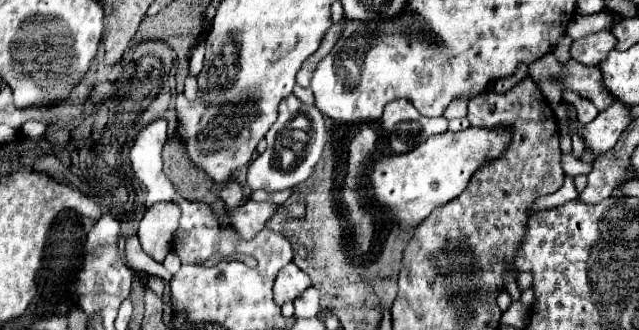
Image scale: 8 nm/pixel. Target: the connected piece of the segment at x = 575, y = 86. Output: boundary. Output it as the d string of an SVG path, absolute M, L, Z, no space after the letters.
M548 53L548 55L544 55L542 59L538 59L530 65L528 77L540 87L544 99L550 103L552 109L558 107L558 101L560 101L560 97L566 89L570 89L570 91L578 93L580 97L592 101L600 111L604 111L610 103L614 103L614 99L610 99L610 95L606 95L606 91L602 91L602 73L598 71L598 67L588 67L588 65L576 63L574 59L568 59L566 63L560 63L552 53Z

